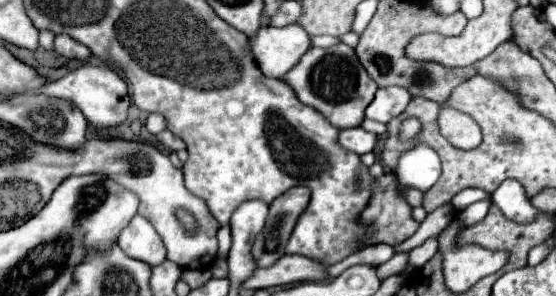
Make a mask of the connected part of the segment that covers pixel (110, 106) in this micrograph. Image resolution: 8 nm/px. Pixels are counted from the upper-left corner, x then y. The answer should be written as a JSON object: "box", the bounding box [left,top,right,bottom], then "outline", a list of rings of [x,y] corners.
{"box":[36,65,130,129],"outline":[[[82,65],[70,73],[66,73],[62,79],[52,81],[44,87],[40,87],[36,93],[44,93],[44,95],[52,95],[52,97],[60,97],[70,101],[76,109],[80,109],[84,113],[84,117],[96,127],[96,129],[110,129],[110,127],[118,127],[128,119],[128,107],[130,107],[130,99],[128,99],[128,87],[126,83],[120,79],[118,73],[114,73],[108,67],[92,67],[92,65]]]}

